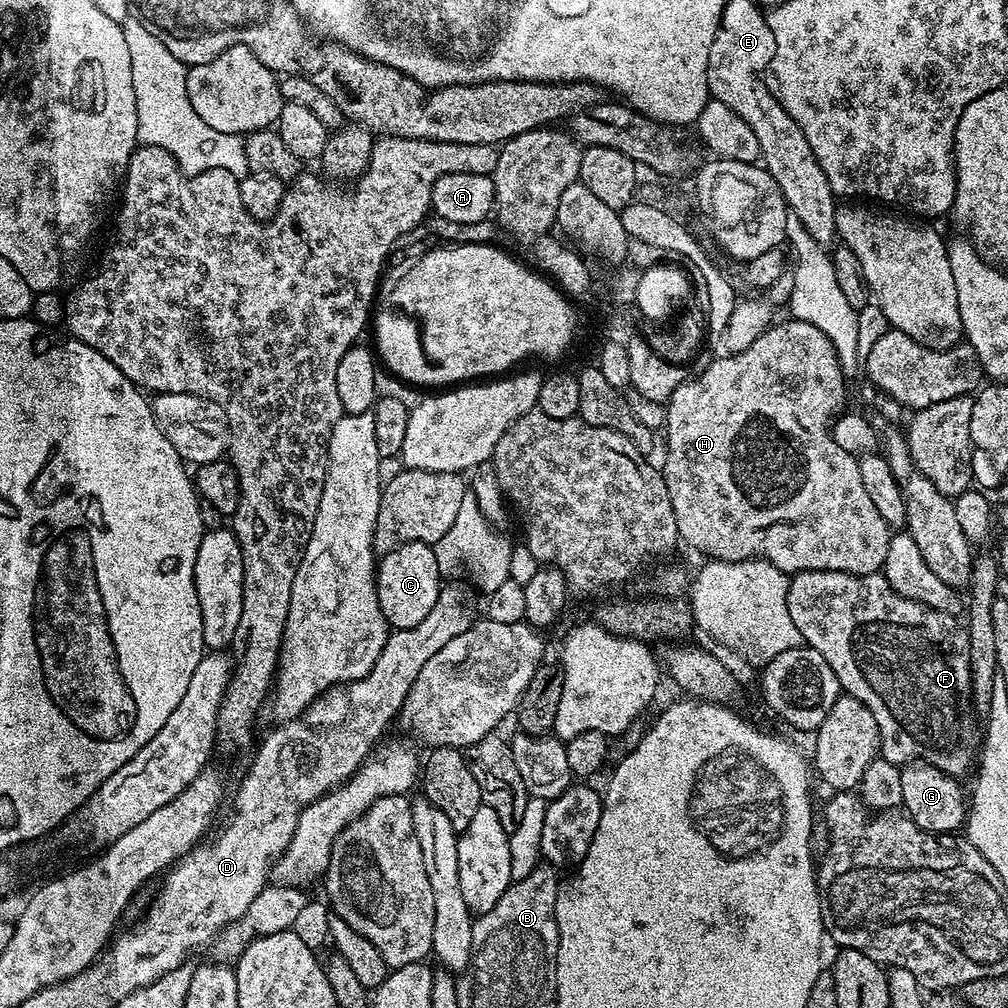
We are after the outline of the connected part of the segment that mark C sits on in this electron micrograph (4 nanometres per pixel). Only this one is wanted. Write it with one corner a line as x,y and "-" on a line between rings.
410,542
379,557
376,570
376,593
382,614
393,629
413,628
434,610
442,587
442,573
438,568
435,550
431,544

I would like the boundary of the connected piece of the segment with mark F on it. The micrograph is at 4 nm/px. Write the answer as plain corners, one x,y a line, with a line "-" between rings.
883,571
875,572
874,574
866,574
865,576
855,576
849,572
798,572
795,573
789,582
789,592
786,594
786,605
789,606
791,621
795,626
798,626
798,631
801,634
803,643
807,647
818,650
818,654
822,654
822,658
826,658
826,663
830,665
830,670
834,670
834,674
838,678
841,689
847,695
858,698
858,702
862,702
862,706
866,706
866,710
870,710
870,714
874,714
874,722
878,722
878,734
880,735
880,750
879,755
886,761
897,766
909,766
917,761
924,761
932,767
936,767
940,771
944,771
946,775
955,778
963,778
968,771
973,771
974,765
978,760
978,732
976,736
976,720
974,709
972,707
972,671
970,670
970,642
968,641
968,633
965,625
961,623
955,616
947,616
938,610
934,610
929,604
919,604
910,598
902,598
902,594
898,594
890,586
890,582
884,577

